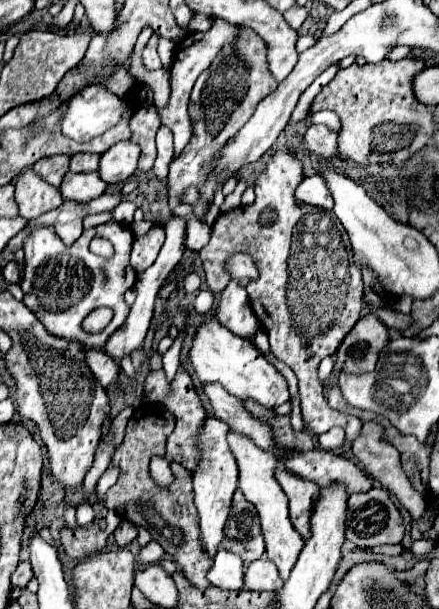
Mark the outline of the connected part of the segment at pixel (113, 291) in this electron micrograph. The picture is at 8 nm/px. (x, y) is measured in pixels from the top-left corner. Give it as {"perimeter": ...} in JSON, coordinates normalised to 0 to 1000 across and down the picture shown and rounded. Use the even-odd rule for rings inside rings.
{"perimeter":[[[246,365],[214,374],[200,374],[187,381],[187,388],[173,394],[169,404],[146,404],[141,394],[128,388],[123,374],[114,371],[87,371],[68,381],[68,388],[55,394],[55,453],[46,460],[46,473],[55,479],[55,499],[87,519],[87,525],[100,532],[100,539],[137,555],[173,555],[196,568],[237,568],[241,558],[282,532],[296,502],[282,496],[282,479],[305,470],[310,447],[296,440],[296,407],[305,397],[305,384],[296,371]],[[214,388],[237,388],[260,404],[255,424],[232,424],[210,414],[200,414],[200,401]],[[251,502],[260,509],[260,522],[228,548],[205,552],[191,545],[187,529],[191,522],[228,506]]]}

